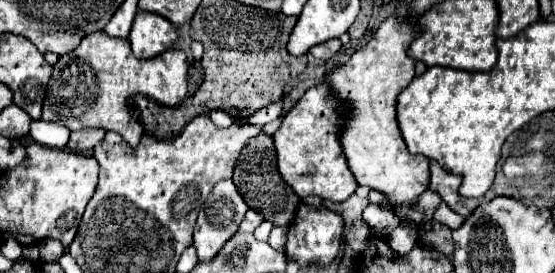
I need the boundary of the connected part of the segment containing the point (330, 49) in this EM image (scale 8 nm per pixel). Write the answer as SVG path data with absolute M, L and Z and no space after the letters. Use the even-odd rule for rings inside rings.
M331 39L331 41L319 43L319 45L313 47L309 53L311 53L313 57L317 57L317 59L327 61L327 59L331 59L339 49L341 49L341 41L339 41L339 39Z

